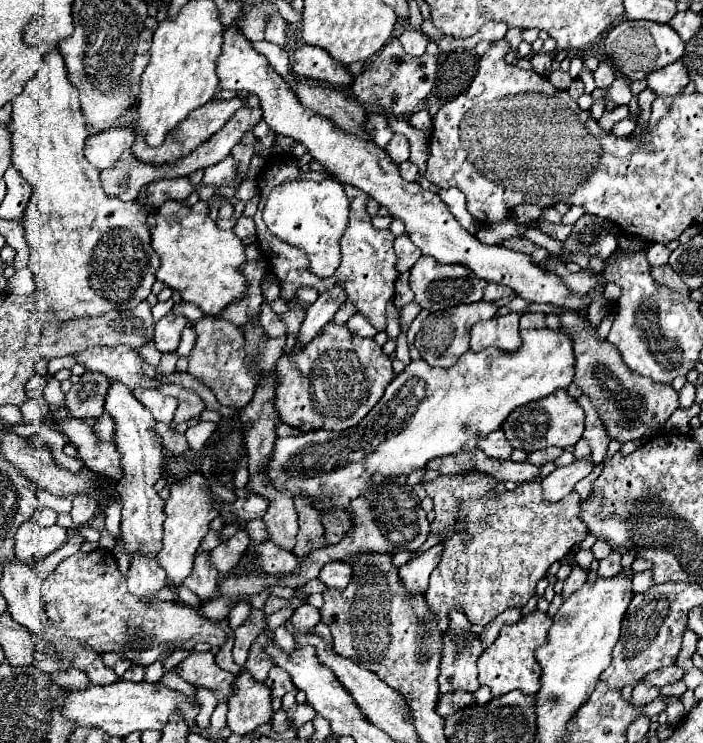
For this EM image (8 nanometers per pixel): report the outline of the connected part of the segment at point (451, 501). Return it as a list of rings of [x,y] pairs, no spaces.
[[[477,471],[465,473],[465,475],[451,475],[451,477],[441,475],[441,477],[433,479],[433,481],[423,481],[421,485],[423,485],[423,489],[427,491],[427,497],[431,497],[431,499],[433,499],[433,505],[435,505],[435,507],[433,507],[435,519],[431,521],[431,535],[445,533],[445,537],[441,539],[443,555],[441,555],[439,565],[437,565],[437,567],[433,569],[433,573],[431,573],[431,583],[429,583],[429,589],[427,589],[427,593],[425,593],[425,601],[429,603],[429,609],[435,613],[437,623],[439,623],[439,629],[441,629],[441,621],[449,621],[449,613],[455,611],[457,607],[463,609],[463,613],[467,615],[469,623],[485,627],[489,621],[493,621],[493,619],[495,619],[497,615],[501,615],[505,609],[527,605],[527,601],[535,595],[535,585],[537,585],[537,581],[539,581],[541,577],[545,577],[547,569],[549,569],[555,561],[565,559],[565,557],[571,553],[571,549],[573,549],[575,545],[579,545],[579,543],[587,537],[587,527],[579,521],[579,493],[577,493],[577,491],[569,493],[569,497],[565,497],[565,501],[551,503],[551,501],[545,501],[545,497],[543,497],[543,493],[541,493],[541,483],[539,483],[539,481],[529,481],[529,483],[517,485],[515,491],[507,491],[507,493],[503,493],[503,495],[497,495],[497,493],[493,493],[497,481],[495,481],[493,477],[489,477],[489,475],[485,475],[485,473],[477,473]]]

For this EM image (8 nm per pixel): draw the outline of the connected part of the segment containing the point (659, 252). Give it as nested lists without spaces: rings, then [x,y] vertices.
[[[651,243],[651,247],[647,249],[647,261],[649,261],[651,267],[665,265],[667,259],[669,259],[669,255],[671,255],[671,251],[663,243]]]

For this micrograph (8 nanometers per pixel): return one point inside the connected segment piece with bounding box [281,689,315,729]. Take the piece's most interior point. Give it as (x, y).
(299, 713)

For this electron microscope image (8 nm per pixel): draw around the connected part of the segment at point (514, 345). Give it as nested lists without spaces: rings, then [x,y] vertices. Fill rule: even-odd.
[[[509,313],[479,321],[471,327],[471,349],[481,351],[485,347],[497,347],[503,351],[517,351],[521,347],[519,313]]]

